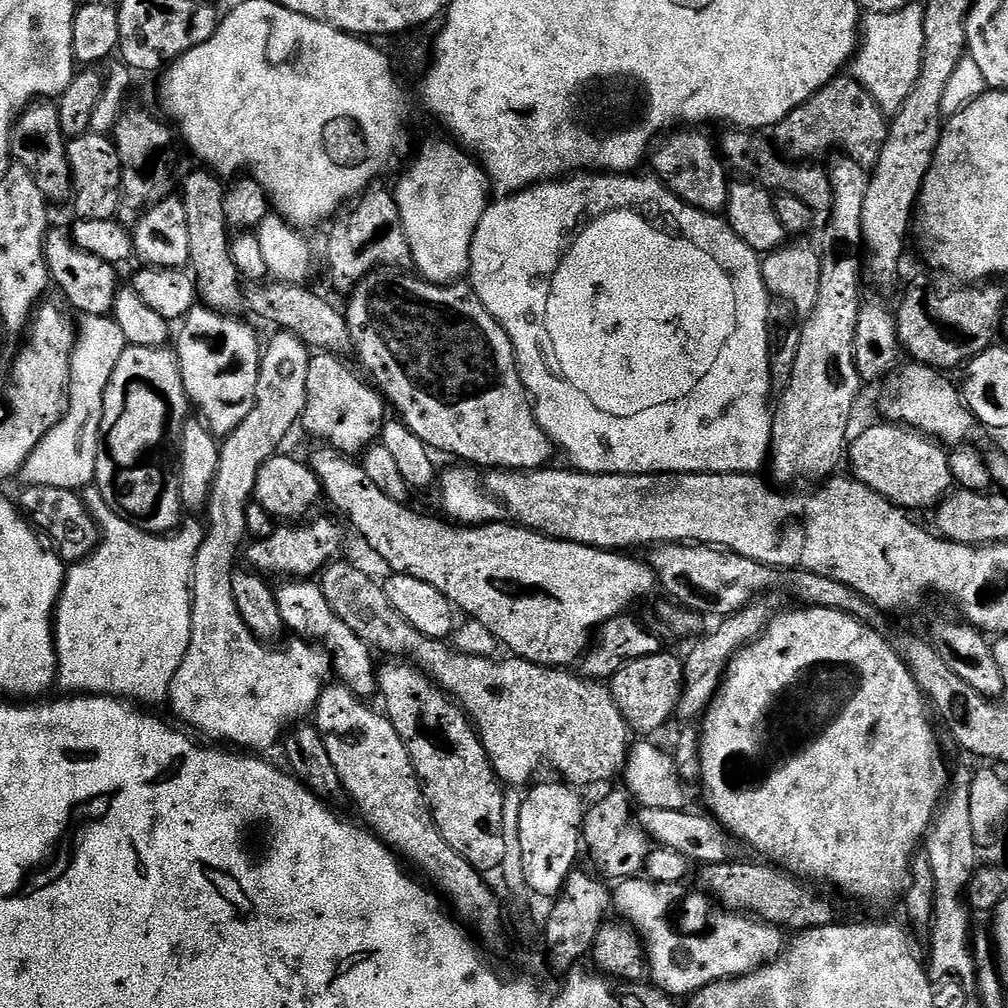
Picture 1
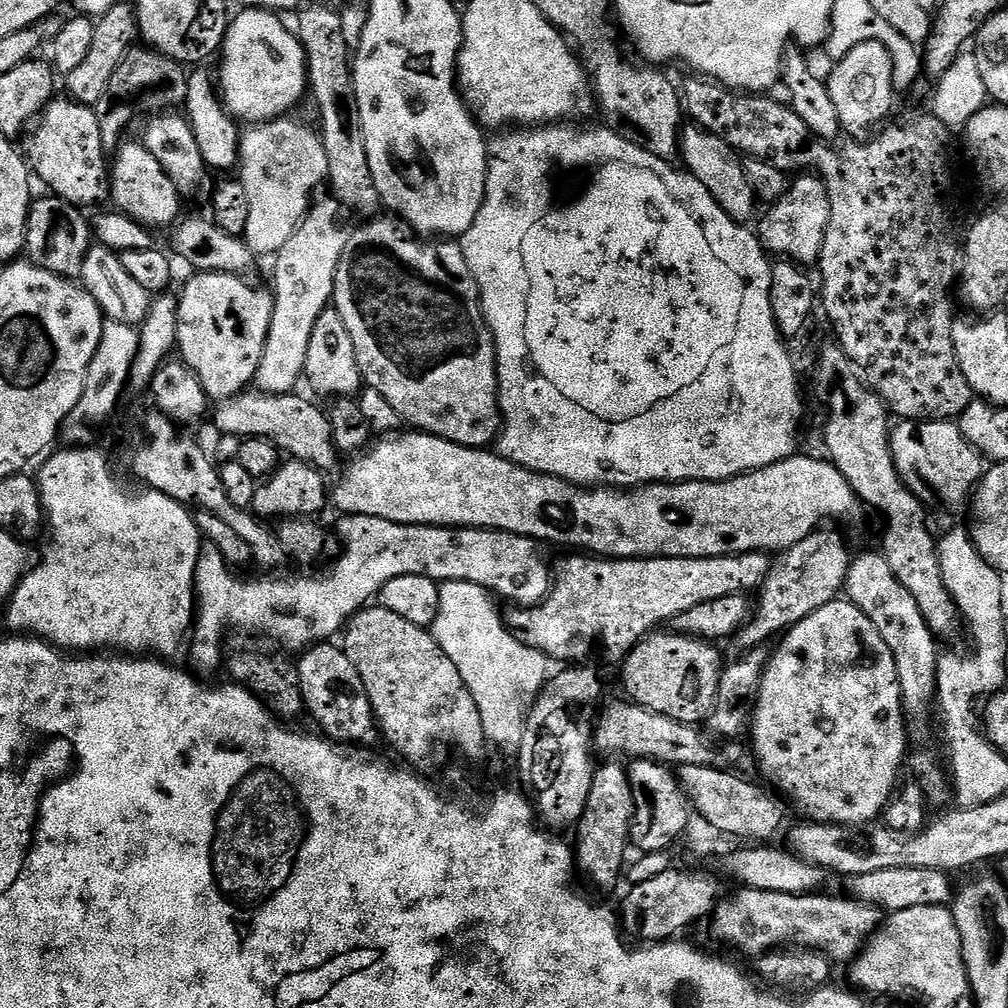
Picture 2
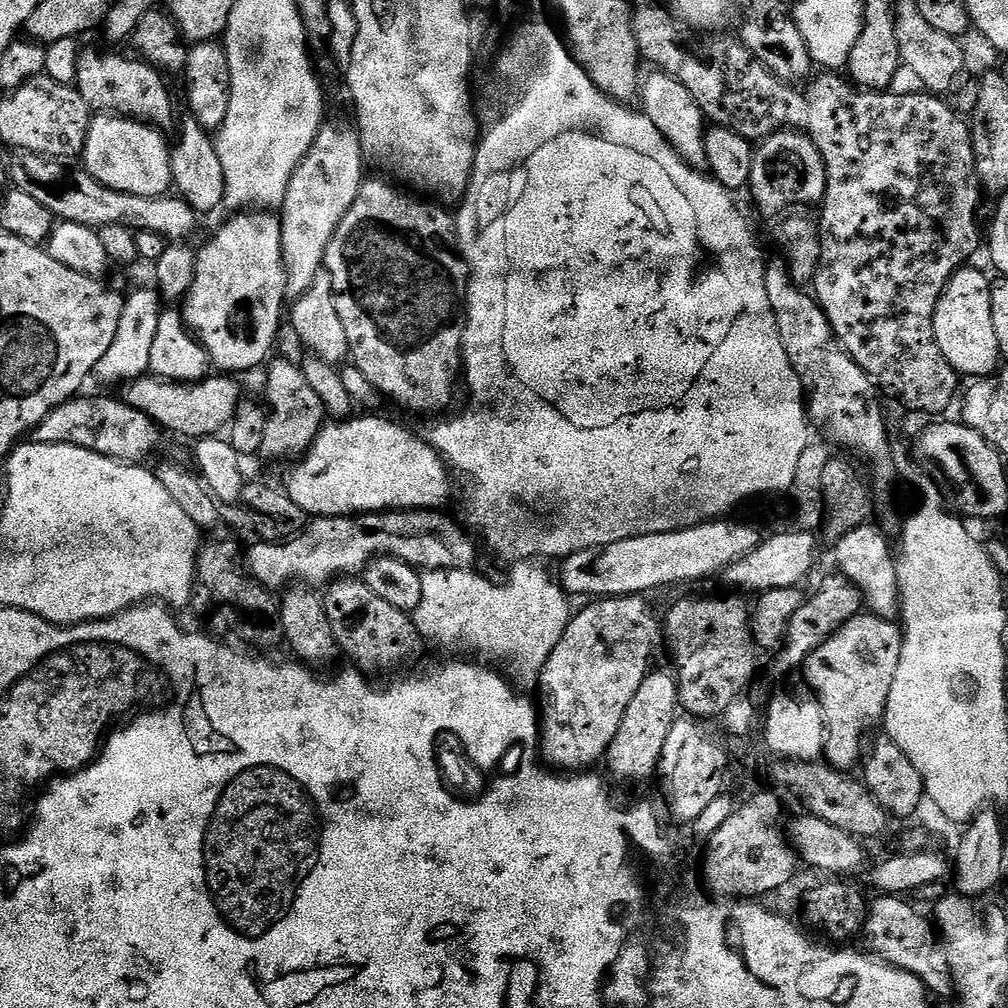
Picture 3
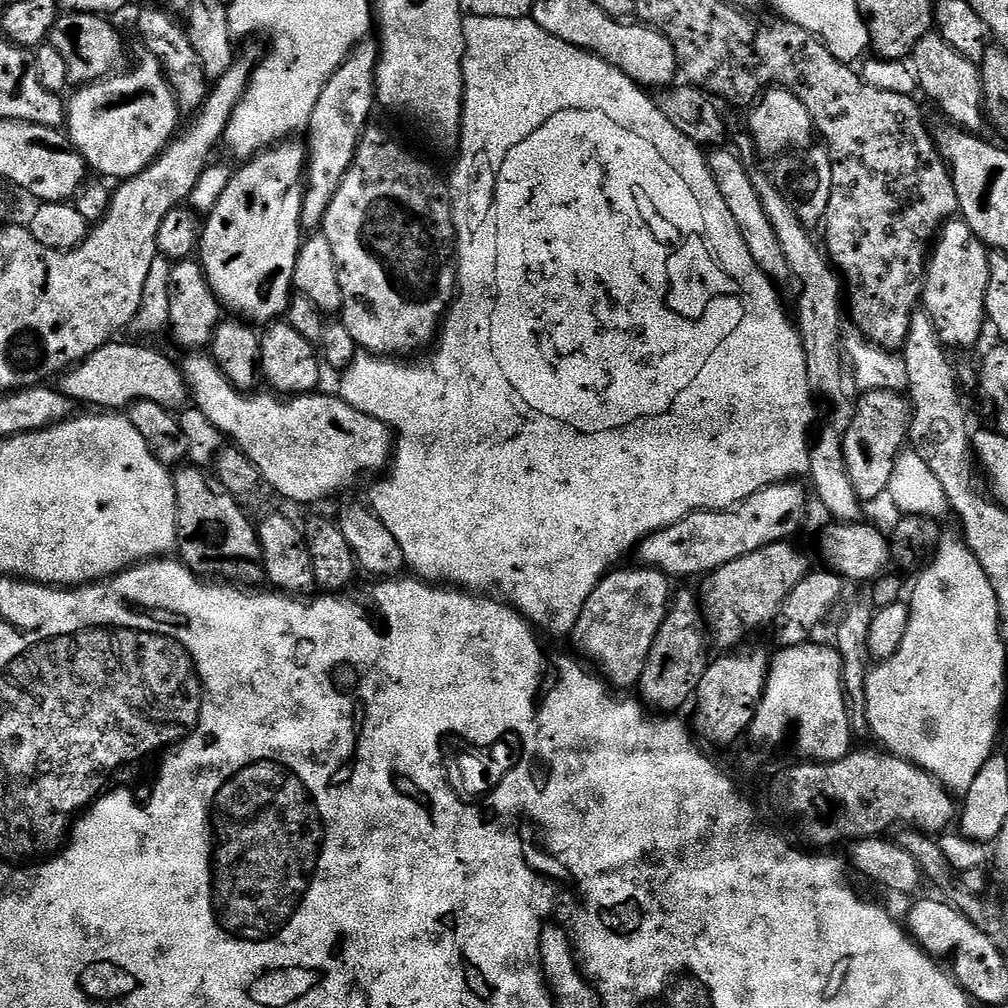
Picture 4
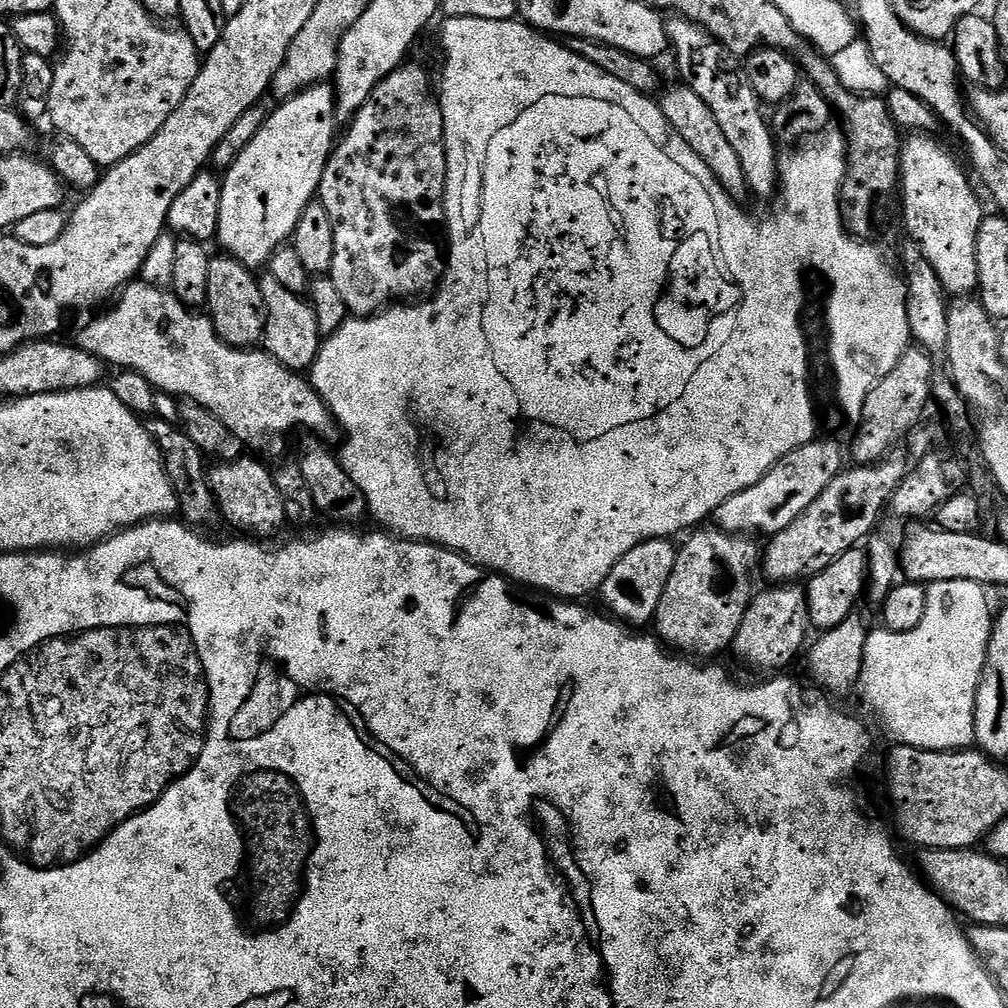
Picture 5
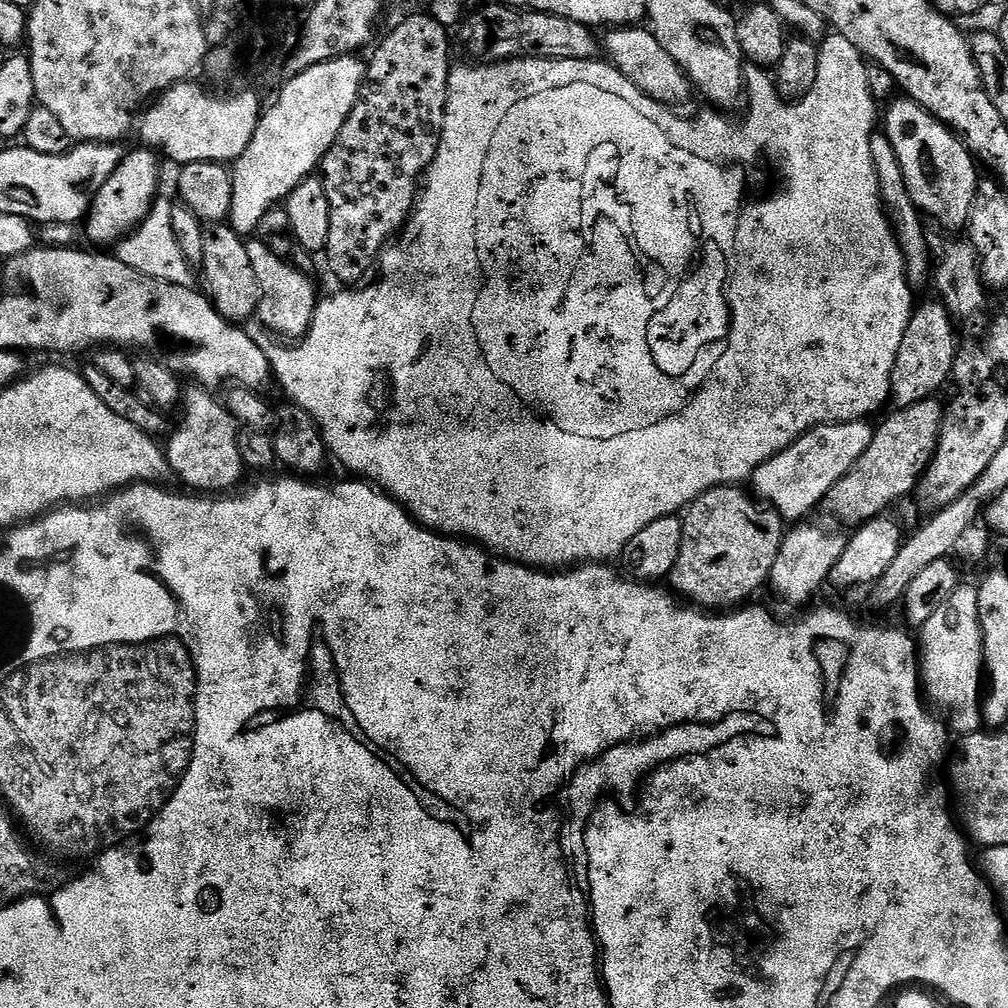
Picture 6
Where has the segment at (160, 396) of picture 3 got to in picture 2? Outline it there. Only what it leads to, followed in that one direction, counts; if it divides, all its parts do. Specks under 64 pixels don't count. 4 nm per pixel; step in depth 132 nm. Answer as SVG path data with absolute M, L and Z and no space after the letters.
M248 390L223 401L213 413L218 431L239 438L259 438L275 444L281 453L294 460L305 460L315 468L329 470L336 464L338 449L332 439L332 426L329 415L314 403L297 393L274 395L258 390Z

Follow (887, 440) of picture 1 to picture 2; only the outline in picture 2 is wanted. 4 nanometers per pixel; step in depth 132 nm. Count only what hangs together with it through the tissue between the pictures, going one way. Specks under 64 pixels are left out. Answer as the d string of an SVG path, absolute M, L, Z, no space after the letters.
M900 420L897 425L897 428L895 425L891 429L890 435L894 466L902 482L925 505L941 504L944 508L960 508L964 504L965 507L985 474L986 460L974 446L970 446L970 442L966 442L959 423L950 420Z

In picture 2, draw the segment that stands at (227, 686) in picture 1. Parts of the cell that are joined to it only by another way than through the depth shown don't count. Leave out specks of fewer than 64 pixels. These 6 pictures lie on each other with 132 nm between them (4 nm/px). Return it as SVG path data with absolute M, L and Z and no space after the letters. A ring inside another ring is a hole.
M332 194L326 195L325 200L317 199L304 216L304 220L294 230L293 236L274 255L276 265L272 268L271 291L274 293L272 302L272 321L266 338L266 346L262 354L262 362L256 371L255 387L262 393L286 395L297 391L296 383L305 379L304 367L306 354L310 350L310 338L314 334L314 322L333 303L336 295L336 271L338 262L342 262L344 247L348 244L350 228L344 225L346 209ZM345 515L344 520L337 526L336 532L340 535L340 540L344 543L344 553L336 560L336 569L333 572L328 572L325 576L280 576L284 574L264 574L261 580L243 580L240 576L235 576L233 565L228 564L226 558L222 556L218 548L212 543L205 543L200 549L200 557L198 558L198 566L196 567L196 609L194 612L194 635L192 640L192 664L191 667L197 673L200 672L216 672L221 671L222 665L226 660L226 651L224 652L224 635L231 628L245 628L248 632L261 632L264 636L269 636L272 640L281 640L283 647L288 650L292 648L300 648L299 650L307 650L314 644L331 641L333 638L339 637L343 633L347 623L360 611L361 608L371 605L373 601L379 597L381 590L386 586L386 582L390 582L390 578L398 578L399 576L425 576L437 582L467 582L468 584L477 584L488 589L489 592L497 597L505 596L508 600L513 600L513 605L523 606L525 608L534 608L542 603L548 597L548 593L552 590L554 583L553 569L548 569L548 556L544 553L545 545L539 540L532 540L528 536L519 536L513 532L498 532L495 528L446 528L438 524L399 524L398 522L390 522L383 520L377 516L350 516Z

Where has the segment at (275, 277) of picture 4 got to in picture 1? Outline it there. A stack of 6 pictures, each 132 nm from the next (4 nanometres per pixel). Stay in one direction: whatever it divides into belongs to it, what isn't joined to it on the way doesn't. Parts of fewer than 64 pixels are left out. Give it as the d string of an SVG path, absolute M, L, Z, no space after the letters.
M197 306L184 317L179 325L180 337L175 337L174 351L180 369L182 370L182 382L186 386L186 394L194 405L204 424L211 429L213 436L223 438L229 436L238 426L242 426L242 418L250 414L256 401L258 390L258 374L260 373L260 357L262 355L262 340L256 337L256 332L248 324L236 320L235 315L222 312L213 312L207 306Z

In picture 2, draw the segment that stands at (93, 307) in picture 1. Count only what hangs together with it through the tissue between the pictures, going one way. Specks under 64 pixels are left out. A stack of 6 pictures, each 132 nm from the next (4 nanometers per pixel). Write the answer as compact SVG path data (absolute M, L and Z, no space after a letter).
M45 196L35 199L28 213L27 238L25 240L25 253L27 259L44 270L68 279L79 279L82 274L83 264L87 258L87 252L94 244L94 231L89 219L77 205L66 203L59 197Z

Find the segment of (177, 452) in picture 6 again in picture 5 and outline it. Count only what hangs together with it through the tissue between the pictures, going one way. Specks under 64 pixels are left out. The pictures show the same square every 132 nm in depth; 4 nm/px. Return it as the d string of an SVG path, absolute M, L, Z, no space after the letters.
M247 454L239 458L220 462L217 468L209 467L206 472L208 485L216 499L217 513L232 528L241 528L241 533L252 538L268 538L264 536L276 536L283 528L286 528L288 519L282 502L282 496L278 494L276 477L273 469L251 460Z

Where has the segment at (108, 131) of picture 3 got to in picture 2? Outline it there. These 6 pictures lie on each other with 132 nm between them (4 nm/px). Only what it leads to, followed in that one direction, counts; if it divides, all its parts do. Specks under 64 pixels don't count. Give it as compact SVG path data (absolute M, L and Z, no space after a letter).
M143 143L124 144L116 156L116 164L110 168L110 200L120 212L149 230L156 228L171 229L181 219L180 191L170 180L170 174L162 168L158 158L144 148Z

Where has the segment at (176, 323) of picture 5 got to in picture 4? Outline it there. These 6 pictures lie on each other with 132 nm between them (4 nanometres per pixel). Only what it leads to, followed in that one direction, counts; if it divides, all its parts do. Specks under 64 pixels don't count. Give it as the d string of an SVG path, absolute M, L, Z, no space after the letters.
M188 354L182 363L182 373L187 387L190 389L191 395L194 397L195 407L209 419L209 422L216 427L225 437L228 436L235 447L240 448L246 454L246 458L250 458L250 462L254 462L254 466L258 466L258 470L262 474L265 485L269 489L273 488L280 496L285 496L288 500L293 500L296 504L316 504L319 500L324 500L327 496L332 496L335 492L340 492L343 488L348 488L355 482L359 476L364 476L367 472L376 472L379 468L387 469L390 461L394 456L394 437L392 430L387 428L382 422L378 422L378 418L370 418L370 414L362 414L362 410L354 410L354 406L350 406L346 401L340 399L339 395L320 396L321 394L296 394L291 398L281 398L279 395L273 394L271 391L257 391L255 394L241 392L240 389L234 387L229 380L224 377L222 370L212 360L208 354Z

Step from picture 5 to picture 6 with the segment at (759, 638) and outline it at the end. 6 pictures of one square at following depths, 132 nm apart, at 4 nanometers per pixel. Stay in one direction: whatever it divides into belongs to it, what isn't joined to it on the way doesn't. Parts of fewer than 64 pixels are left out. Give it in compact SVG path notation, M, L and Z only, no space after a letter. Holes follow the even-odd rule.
M800 522L789 527L784 533L784 541L778 550L778 559L768 575L768 584L772 592L788 608L800 608L813 603L812 595L823 584L829 583L834 562L842 556L848 545L849 533L839 527L827 528L824 524ZM844 531L844 532L839 532ZM809 603L809 604L808 604ZM803 604L808 604L804 605Z

